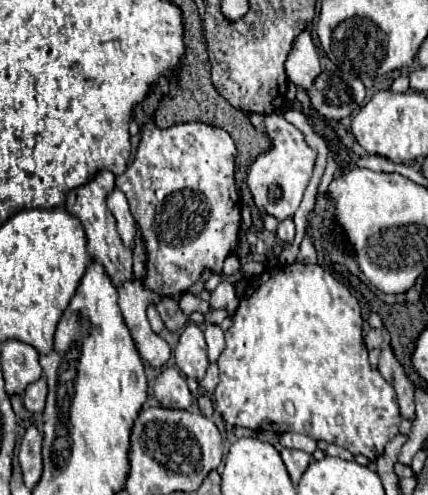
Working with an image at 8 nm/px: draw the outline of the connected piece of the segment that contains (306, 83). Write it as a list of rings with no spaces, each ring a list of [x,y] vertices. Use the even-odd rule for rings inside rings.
[[[301,32],[297,36],[293,50],[285,62],[285,70],[289,82],[293,82],[297,88],[305,92],[311,88],[311,82],[315,82],[315,78],[321,74],[319,56],[311,42],[309,32]]]

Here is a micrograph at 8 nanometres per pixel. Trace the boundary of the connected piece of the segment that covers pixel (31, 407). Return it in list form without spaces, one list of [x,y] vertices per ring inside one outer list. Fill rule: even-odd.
[[[39,378],[37,382],[33,382],[23,394],[23,402],[25,402],[25,408],[29,412],[43,412],[45,398],[47,398],[47,382],[45,382],[45,378]]]

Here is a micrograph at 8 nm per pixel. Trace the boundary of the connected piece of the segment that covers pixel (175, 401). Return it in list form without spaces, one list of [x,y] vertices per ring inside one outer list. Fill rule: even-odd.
[[[165,368],[157,382],[155,382],[155,396],[163,406],[169,408],[189,408],[193,402],[193,396],[187,388],[185,378],[175,368]]]

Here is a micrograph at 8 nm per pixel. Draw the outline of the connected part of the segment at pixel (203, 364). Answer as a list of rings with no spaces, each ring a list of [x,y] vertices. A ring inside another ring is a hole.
[[[187,324],[175,346],[175,362],[187,378],[201,380],[209,368],[207,344],[197,324]]]

